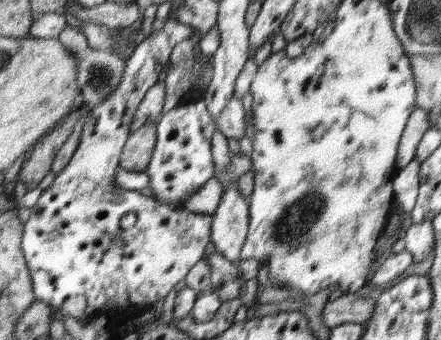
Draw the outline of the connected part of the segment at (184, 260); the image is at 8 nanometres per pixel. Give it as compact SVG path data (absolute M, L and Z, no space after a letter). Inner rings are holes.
M168 17L165 20L165 25L161 29L153 31L151 38L145 39L133 50L133 53L126 59L126 65L121 80L115 87L115 90L105 98L102 103L88 109L87 116L82 120L82 133L80 134L79 144L77 145L73 156L70 158L69 164L65 166L64 170L61 170L61 173L55 176L53 184L49 185L49 188L41 194L37 204L30 209L31 214L29 219L25 221L23 227L21 250L23 251L30 272L36 301L45 303L49 302L49 306L53 307L53 311L58 317L71 317L77 319L85 315L86 318L88 318L87 320L92 320L93 318L105 320L108 313L120 312L122 310L125 311L126 309L131 308L131 306L145 308L145 306L155 305L155 303L159 301L164 301L165 296L175 288L175 284L181 282L181 280L185 278L185 274L191 272L193 266L201 261L201 256L203 256L203 252L205 252L205 248L207 248L207 244L209 244L211 216L207 216L207 214L195 214L192 211L186 210L184 207L173 210L172 208L169 208L169 206L165 206L165 204L155 202L155 200L149 196L144 196L139 191L125 191L121 186L117 185L117 182L115 182L115 171L117 171L117 167L120 166L120 156L124 144L131 133L130 128L132 128L132 122L134 122L136 110L140 108L148 90L159 81L160 74L161 72L164 72L163 68L165 64L169 62L170 54L176 44L179 44L179 42L184 41L185 39L195 39L195 36L196 30L192 26L181 24L175 19L175 17ZM131 213L135 214L137 221L134 226L131 226L131 228L125 228L125 230L123 230L120 226L121 218Z

